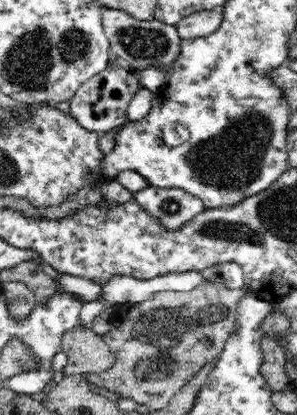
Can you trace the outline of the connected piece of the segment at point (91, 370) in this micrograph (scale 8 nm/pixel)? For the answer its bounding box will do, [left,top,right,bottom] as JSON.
[61,311,115,376]

